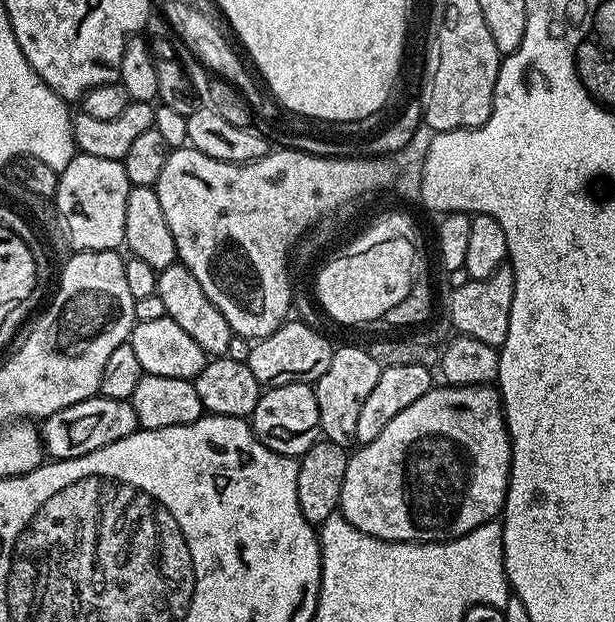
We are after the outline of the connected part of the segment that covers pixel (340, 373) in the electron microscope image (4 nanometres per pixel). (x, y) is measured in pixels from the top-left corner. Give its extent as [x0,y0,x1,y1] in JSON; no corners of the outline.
[314,345,383,448]

